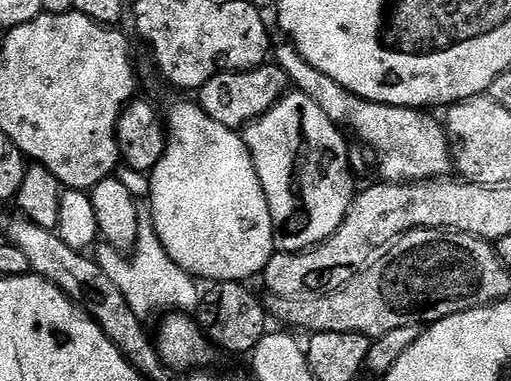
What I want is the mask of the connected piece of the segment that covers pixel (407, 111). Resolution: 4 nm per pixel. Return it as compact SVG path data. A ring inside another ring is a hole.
M284 40L280 47L274 50L275 65L282 68L282 72L286 72L289 83L299 93L310 96L310 100L314 100L314 104L318 104L318 108L322 108L322 112L326 112L326 116L330 116L330 120L339 124L345 131L353 130L356 138L360 142L365 142L370 149L376 153L376 166L380 169L380 174L385 183L388 184L407 184L409 182L426 182L429 180L440 180L445 177L447 170L453 169L452 152L445 127L436 118L431 118L431 113L425 112L420 108L410 106L387 106L381 102L371 102L365 98L359 98L358 95L350 93L346 88L342 88L342 84L338 84L334 80L330 80L330 76L326 76L326 72L318 72L318 68L314 68L314 64L310 64L302 57L291 41Z

